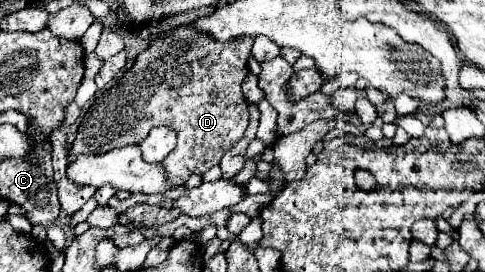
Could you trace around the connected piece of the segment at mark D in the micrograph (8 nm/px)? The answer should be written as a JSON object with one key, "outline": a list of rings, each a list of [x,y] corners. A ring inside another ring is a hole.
{"outline":[[[183,24],[165,32],[149,48],[145,48],[133,62],[131,68],[103,94],[99,94],[89,110],[83,114],[77,128],[77,136],[71,144],[71,154],[105,154],[113,148],[127,144],[139,144],[145,134],[155,126],[169,126],[177,132],[179,142],[162,165],[169,184],[181,185],[191,174],[205,174],[211,166],[219,164],[221,156],[233,148],[249,126],[249,104],[241,90],[247,76],[247,58],[251,56],[253,38],[231,38],[227,42],[213,40],[209,34],[195,28],[195,24]]]}

